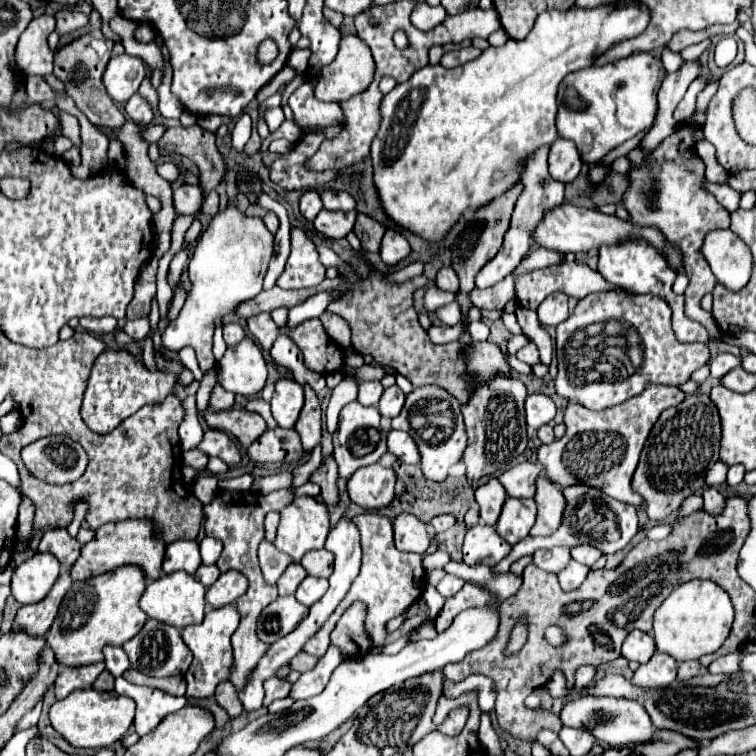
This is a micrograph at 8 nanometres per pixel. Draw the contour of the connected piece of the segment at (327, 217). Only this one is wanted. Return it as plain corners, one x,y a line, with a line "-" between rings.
322,209
318,213
318,217
314,219
314,227
316,227
318,233
322,233
330,239
342,239
352,231
354,215
356,215
356,211
344,213
344,211
326,211
326,209

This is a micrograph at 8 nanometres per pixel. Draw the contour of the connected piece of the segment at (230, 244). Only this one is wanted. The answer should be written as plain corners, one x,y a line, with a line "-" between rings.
236,205
220,211
192,247
192,257
188,261
192,289
188,291
178,319
172,321
162,333
162,343
168,349
192,347
196,351
200,371
212,371
216,367
216,359
212,355
215,320
234,315
240,303
254,299
262,291
262,281
272,257
272,249
274,235
266,229
260,217
248,217
240,213

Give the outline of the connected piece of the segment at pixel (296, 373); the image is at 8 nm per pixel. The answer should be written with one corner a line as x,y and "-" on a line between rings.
278,335
278,339
274,341
270,355
274,359
276,365
284,367
286,371
290,371
292,379
298,381
300,385
310,385
316,393
322,391
326,387
326,377
322,373
312,373
304,361
302,361
302,351
296,347
296,343
286,335

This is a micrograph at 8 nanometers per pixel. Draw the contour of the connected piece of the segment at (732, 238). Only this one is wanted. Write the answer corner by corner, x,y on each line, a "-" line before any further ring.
730,229
710,231
704,239
704,257
718,283
730,291
740,291
750,281
752,255
746,243

